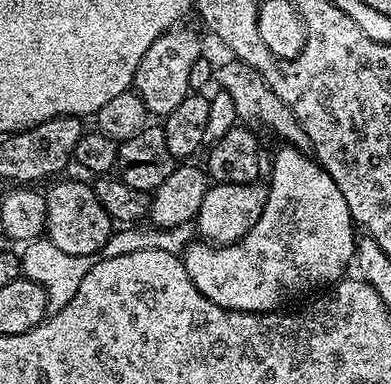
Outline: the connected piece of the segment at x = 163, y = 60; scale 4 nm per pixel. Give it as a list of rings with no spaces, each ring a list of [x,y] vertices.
[[[173,29],[160,35],[150,49],[146,49],[146,57],[136,70],[134,90],[140,100],[146,105],[149,116],[163,117],[174,113],[178,105],[182,105],[184,98],[190,93],[190,73],[197,70],[200,59],[200,39],[192,31]]]

